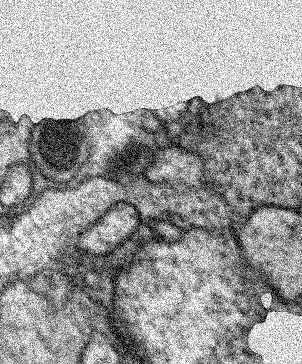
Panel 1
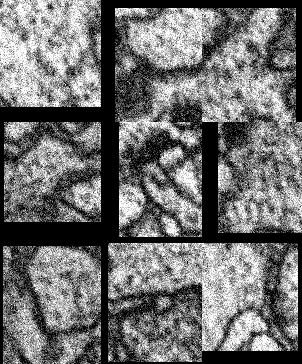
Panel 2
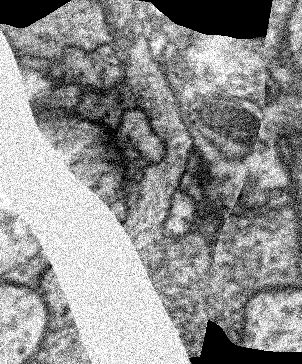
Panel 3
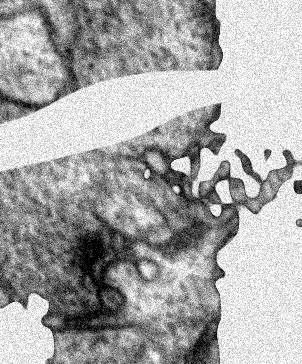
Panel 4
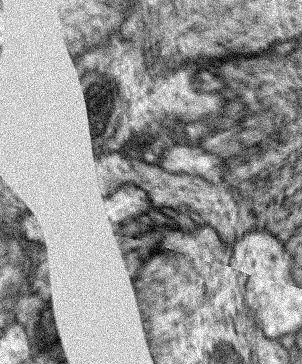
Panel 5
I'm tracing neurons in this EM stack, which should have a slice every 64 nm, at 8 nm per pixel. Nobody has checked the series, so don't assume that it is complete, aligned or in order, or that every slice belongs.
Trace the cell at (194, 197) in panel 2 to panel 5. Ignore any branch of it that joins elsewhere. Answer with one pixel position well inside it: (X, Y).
(185, 159)

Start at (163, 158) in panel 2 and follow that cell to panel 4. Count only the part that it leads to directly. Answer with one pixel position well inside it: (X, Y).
(162, 234)

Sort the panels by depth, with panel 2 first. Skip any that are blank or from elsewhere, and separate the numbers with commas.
2, 4, 1, 5, 3

